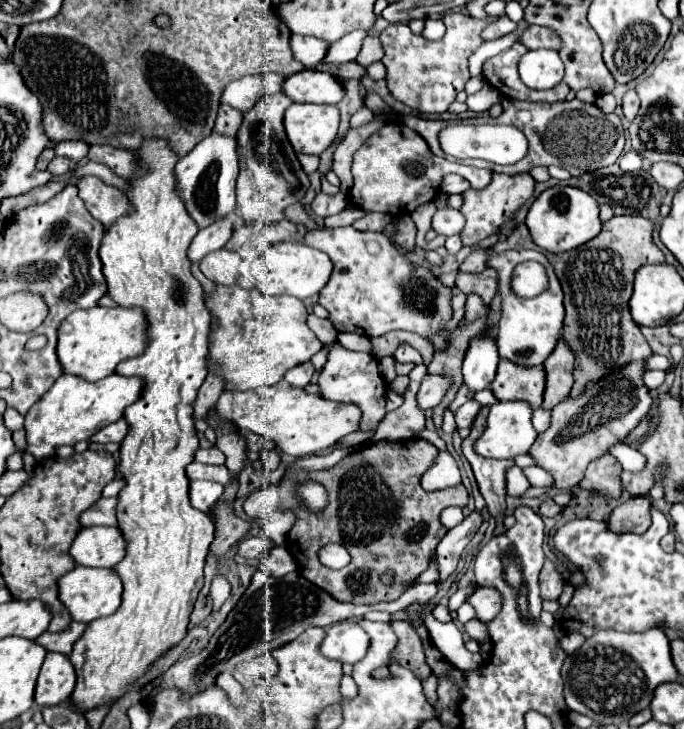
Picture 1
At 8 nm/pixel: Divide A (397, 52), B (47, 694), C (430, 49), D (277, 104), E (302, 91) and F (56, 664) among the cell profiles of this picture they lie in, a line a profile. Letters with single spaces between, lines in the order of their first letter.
A C
B F
D
E

